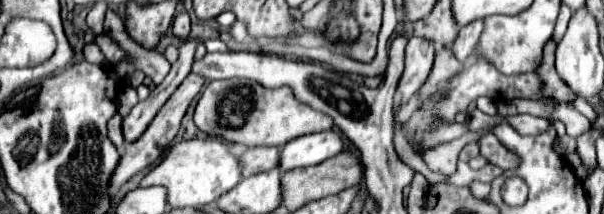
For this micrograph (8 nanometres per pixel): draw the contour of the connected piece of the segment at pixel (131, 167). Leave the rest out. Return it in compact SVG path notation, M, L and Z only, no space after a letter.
M189 73L187 79L179 85L179 89L167 99L167 103L161 107L161 111L155 115L155 119L151 121L151 125L147 127L145 135L141 135L141 139L137 143L129 143L127 145L127 151L125 151L125 157L121 157L121 163L117 165L117 171L113 173L113 187L121 187L129 177L133 177L135 173L143 171L145 167L149 167L153 161L157 161L161 157L161 153L169 147L169 143L175 139L177 131L179 131L179 125L181 125L181 119L189 107L189 103L193 101L193 97L201 91L205 79L201 79L199 75L193 75Z

